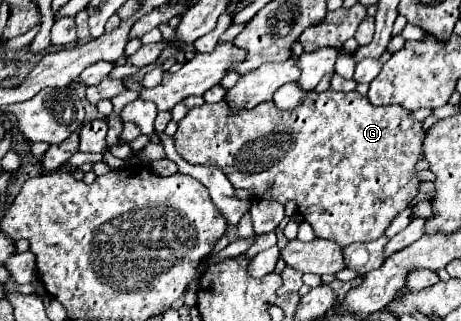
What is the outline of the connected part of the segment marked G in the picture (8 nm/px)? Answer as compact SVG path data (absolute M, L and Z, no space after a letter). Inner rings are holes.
M310 91L304 99L302 105L298 105L292 111L282 111L274 105L274 101L264 101L254 109L242 109L242 111L230 111L230 105L226 99L218 101L218 103L204 103L202 107L194 107L190 109L190 113L178 123L178 131L174 135L176 141L176 151L194 165L214 165L218 169L224 171L224 175L228 177L228 181L234 185L234 189L244 189L250 193L252 199L270 199L270 201L278 201L282 205L286 205L288 201L294 201L298 205L298 213L302 215L302 219L306 223L312 225L316 237L324 237L324 239L332 239L338 245L350 245L354 241L372 241L384 235L386 227L394 221L394 217L404 211L410 201L416 197L418 193L418 179L416 179L416 161L422 159L422 137L424 137L424 129L420 121L412 119L412 113L402 109L400 105L388 105L388 107L374 107L366 95L360 95L358 91L350 91L350 93L334 93L334 91L324 91L324 93L316 93Z

